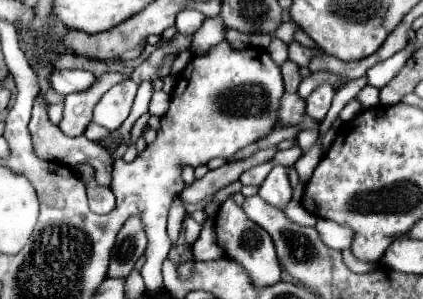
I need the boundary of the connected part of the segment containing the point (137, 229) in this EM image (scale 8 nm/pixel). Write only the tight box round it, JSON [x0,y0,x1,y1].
[108,216,146,276]

